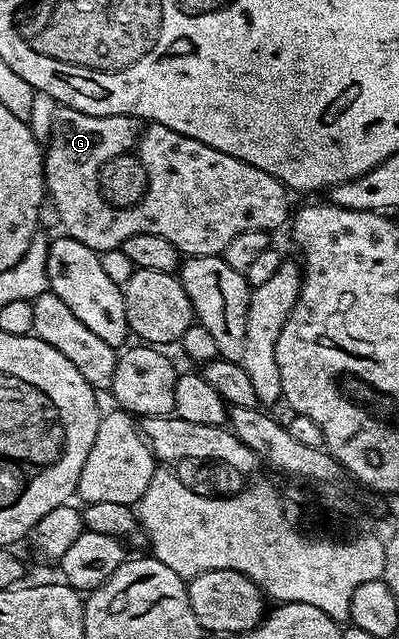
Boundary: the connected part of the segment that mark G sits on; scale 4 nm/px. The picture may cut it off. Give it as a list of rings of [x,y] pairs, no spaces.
[[[62,106],[61,108],[55,110],[58,111],[55,112],[54,119],[52,119],[50,122],[50,143],[47,141],[44,146],[44,161],[46,163],[46,194],[48,195],[49,201],[50,198],[52,201],[54,201],[54,210],[56,213],[58,213],[58,218],[60,221],[62,221],[63,228],[66,229],[63,230],[65,237],[80,240],[80,244],[84,244],[88,248],[92,248],[93,250],[97,250],[99,252],[103,250],[117,250],[124,244],[124,240],[128,240],[128,236],[151,234],[152,236],[164,236],[164,240],[168,240],[168,244],[172,244],[175,248],[177,248],[178,253],[183,256],[208,256],[209,254],[221,255],[222,250],[224,248],[228,248],[228,244],[232,244],[232,240],[236,240],[236,236],[240,236],[249,230],[269,230],[271,232],[277,232],[277,230],[280,229],[285,222],[287,225],[288,219],[291,217],[292,206],[290,210],[289,198],[291,195],[288,193],[287,187],[283,186],[281,180],[272,177],[268,172],[264,172],[252,164],[236,160],[232,156],[228,156],[224,152],[220,152],[216,148],[212,148],[200,140],[192,140],[188,136],[184,136],[180,132],[176,132],[172,128],[168,128],[159,122],[145,122],[140,118],[130,118],[127,114],[117,114],[116,116],[92,116],[91,114],[85,114],[79,110],[74,110],[71,108],[71,106]]]

